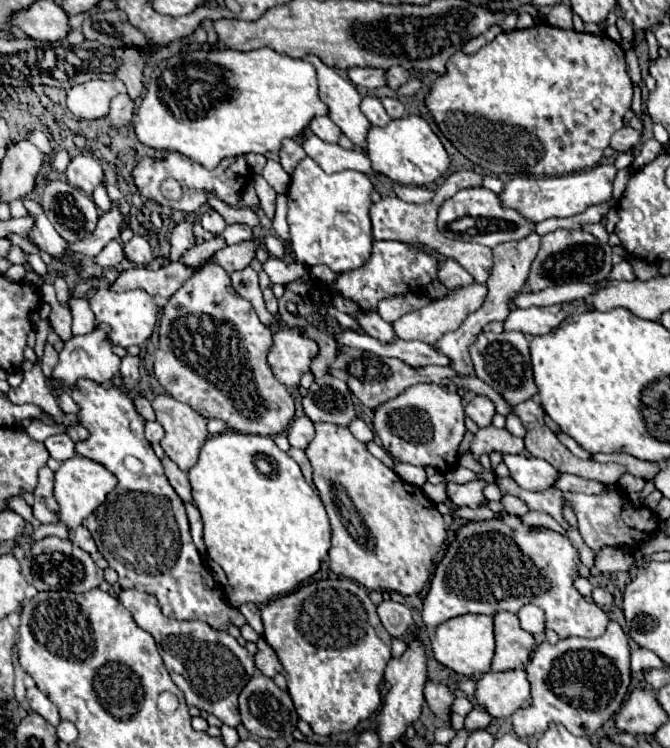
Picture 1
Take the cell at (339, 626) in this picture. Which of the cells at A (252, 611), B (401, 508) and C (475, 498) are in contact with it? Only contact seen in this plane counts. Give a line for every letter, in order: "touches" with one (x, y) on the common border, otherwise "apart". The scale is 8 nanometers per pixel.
A: touches (261, 620)
B: touches (352, 579)
C: apart

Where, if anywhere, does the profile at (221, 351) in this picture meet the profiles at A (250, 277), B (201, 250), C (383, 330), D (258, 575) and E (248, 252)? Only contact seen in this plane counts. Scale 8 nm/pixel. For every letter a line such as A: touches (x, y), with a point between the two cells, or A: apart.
A: touches (250, 302)
B: touches (203, 262)
C: apart
D: touches (250, 433)
E: touches (220, 266)

